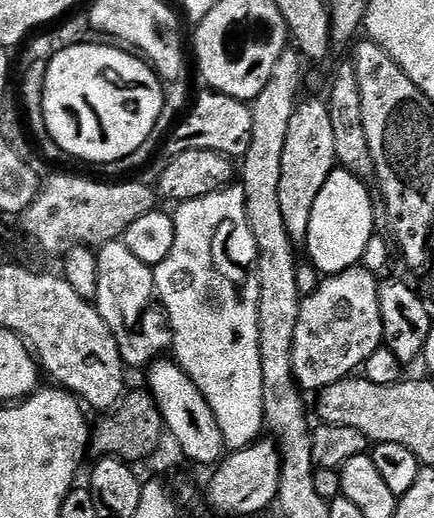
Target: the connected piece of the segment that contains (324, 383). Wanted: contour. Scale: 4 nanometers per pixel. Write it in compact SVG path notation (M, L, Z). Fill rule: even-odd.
M355 268L345 270L339 274L331 274L323 277L318 283L318 287L311 294L305 295L302 299L302 307L300 308L300 320L296 320L296 336L292 336L292 368L294 369L294 378L298 381L299 387L303 391L320 392L324 388L336 384L340 380L351 377L357 368L365 367L368 356L372 356L372 352L376 352L384 344L382 341L382 321L380 320L380 296L378 295L379 279L368 269Z

